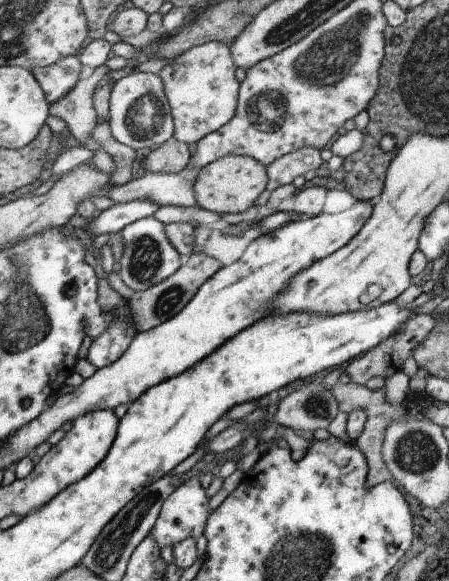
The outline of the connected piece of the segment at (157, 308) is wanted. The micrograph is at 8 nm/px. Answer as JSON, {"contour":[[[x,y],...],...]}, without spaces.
{"contour":[[[193,252],[181,261],[179,268],[171,276],[144,290],[131,290],[131,288],[127,288],[113,272],[104,276],[107,277],[111,288],[119,293],[123,301],[130,306],[135,328],[146,331],[175,316],[191,300],[197,289],[221,267],[222,264],[213,257]]]}

